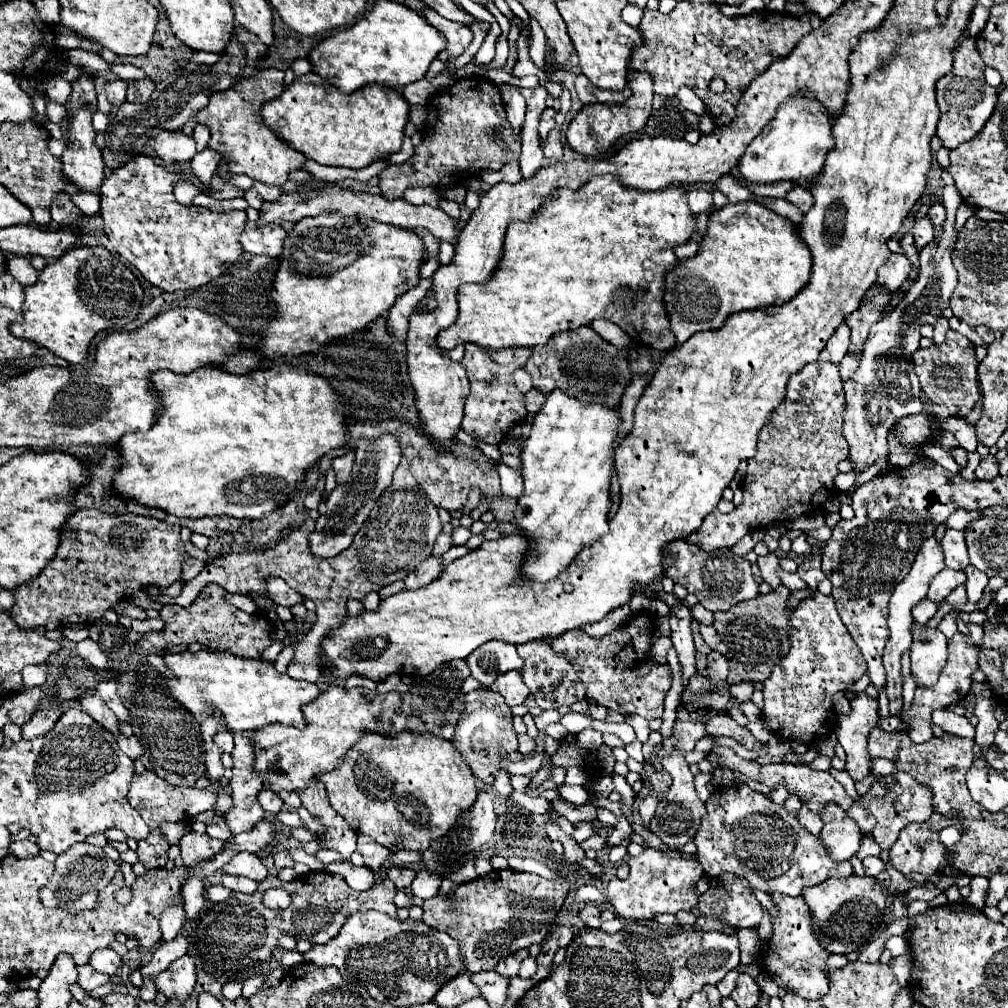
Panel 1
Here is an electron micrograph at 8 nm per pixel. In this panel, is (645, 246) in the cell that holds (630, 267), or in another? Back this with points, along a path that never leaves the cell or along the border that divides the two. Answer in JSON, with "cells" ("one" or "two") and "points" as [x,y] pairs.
{"cells":"one","points":[[635,254]]}

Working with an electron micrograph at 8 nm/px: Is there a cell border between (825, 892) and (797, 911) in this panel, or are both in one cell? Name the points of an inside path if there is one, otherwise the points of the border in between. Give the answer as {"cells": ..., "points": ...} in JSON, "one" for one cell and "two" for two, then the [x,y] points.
{"cells":"two","points":[[801,896],[804,898],[809,909],[812,929],[816,932],[823,948],[831,954]]}

